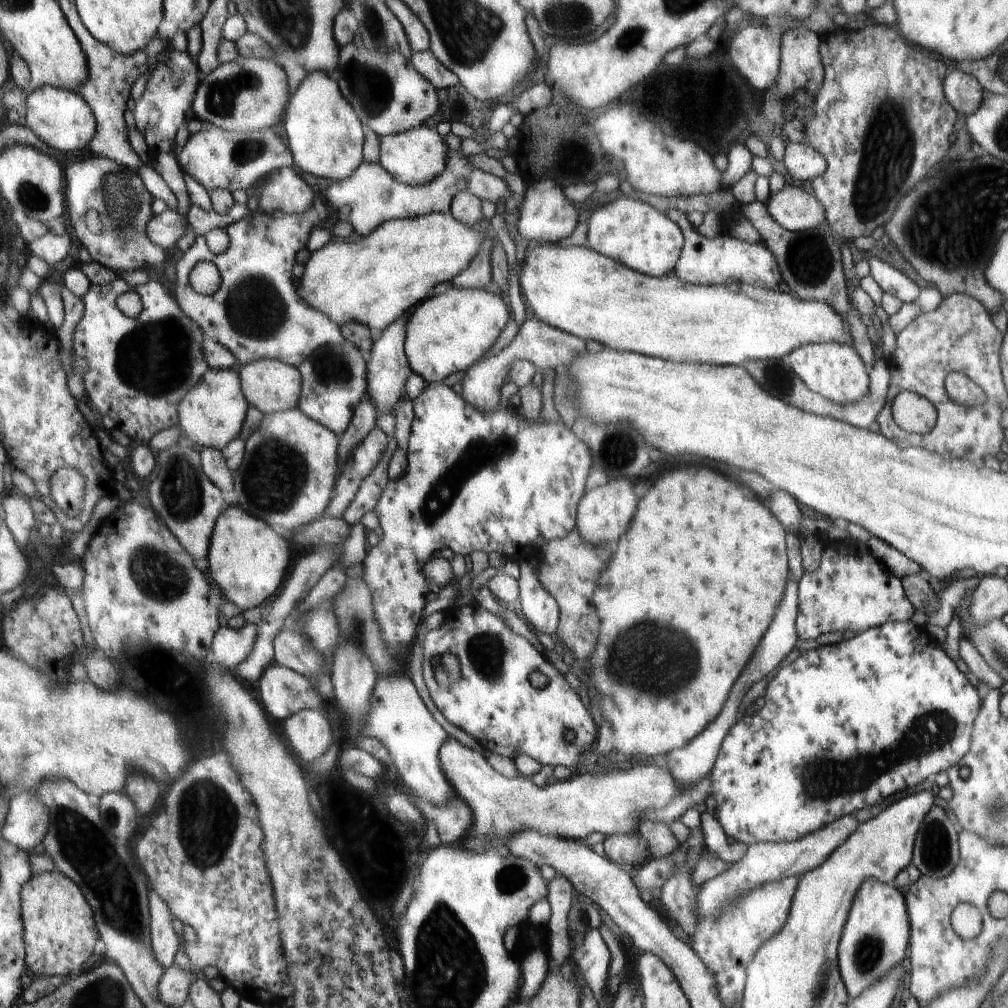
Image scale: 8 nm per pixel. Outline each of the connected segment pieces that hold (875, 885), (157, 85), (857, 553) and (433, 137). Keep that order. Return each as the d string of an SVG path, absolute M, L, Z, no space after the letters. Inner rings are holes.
M868 879L868 884L859 889L860 896L855 896L856 908L851 908L852 920L847 920L848 928L843 928L844 944L839 944L839 971L844 972L843 983L848 984L850 1000L862 995L887 975L904 958L908 948L906 916L909 916L909 912L906 899L900 896L900 890L874 879Z
M172 47L157 58L152 70L142 98L133 104L136 126L154 150L160 154L174 153L178 132L189 122L189 113L194 106L203 73L198 61L193 60L188 51L179 52Z
M856 539L844 542L840 548L824 548L815 571L805 571L797 584L798 616L795 620L795 629L799 638L814 640L826 632L845 632L850 630L854 634L882 626L888 621L908 622L914 616L915 607L911 599L904 594L903 582L900 577L890 576L886 568L878 564L878 559L867 544L860 544Z
M422 126L403 133L380 138L379 163L399 182L407 185L425 185L438 179L447 167L448 147L438 131Z

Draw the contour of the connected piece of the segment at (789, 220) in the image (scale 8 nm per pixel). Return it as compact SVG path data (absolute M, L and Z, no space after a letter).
M785 184L780 192L770 194L763 203L768 214L777 224L789 231L800 232L817 229L827 220L823 204L816 198L815 194L808 194L802 187Z

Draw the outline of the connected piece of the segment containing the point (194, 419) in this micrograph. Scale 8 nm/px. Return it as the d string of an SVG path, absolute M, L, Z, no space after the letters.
M212 369L181 402L181 426L185 438L200 449L208 447L223 451L240 436L248 410L250 405L243 395L240 373L232 369Z

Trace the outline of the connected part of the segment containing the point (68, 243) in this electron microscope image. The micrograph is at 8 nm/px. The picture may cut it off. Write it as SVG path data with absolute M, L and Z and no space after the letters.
M50 232L29 244L30 254L39 256L49 266L55 267L62 260L66 260L70 250L72 250L72 247L74 248L73 236L69 232L60 236Z

